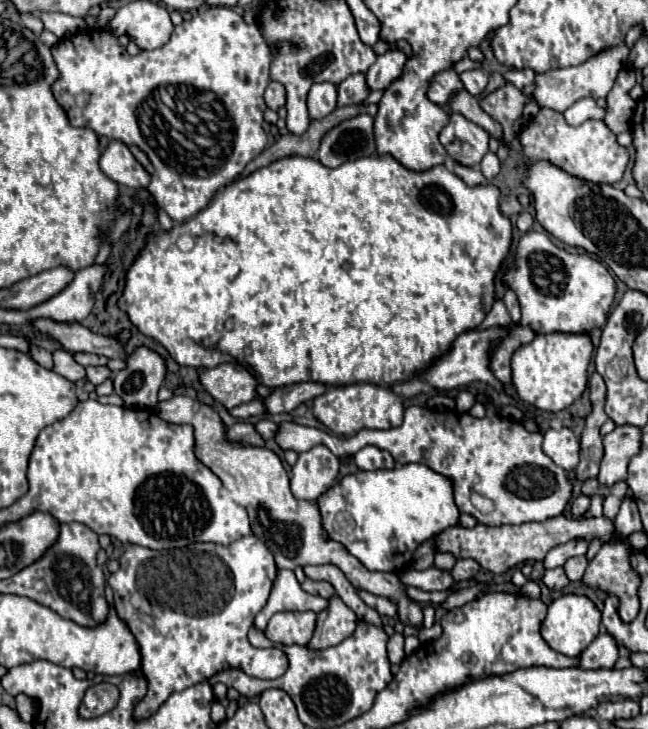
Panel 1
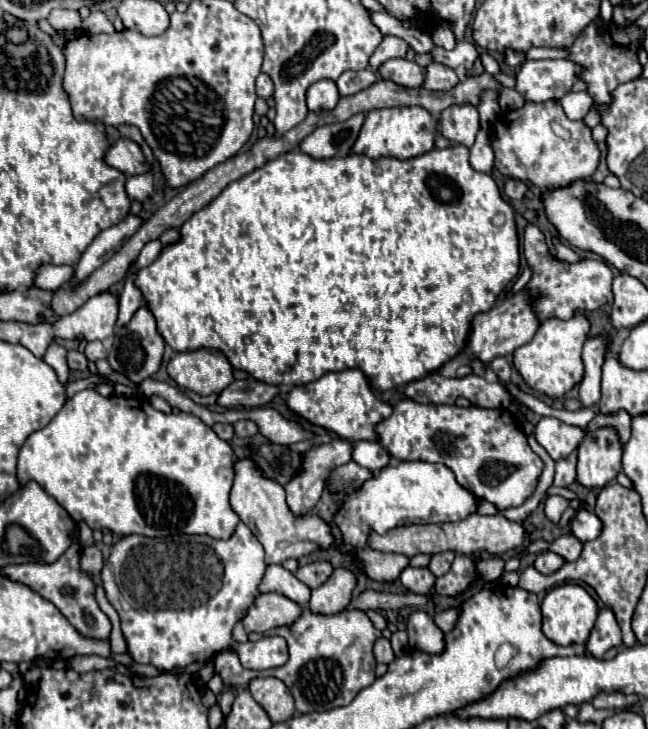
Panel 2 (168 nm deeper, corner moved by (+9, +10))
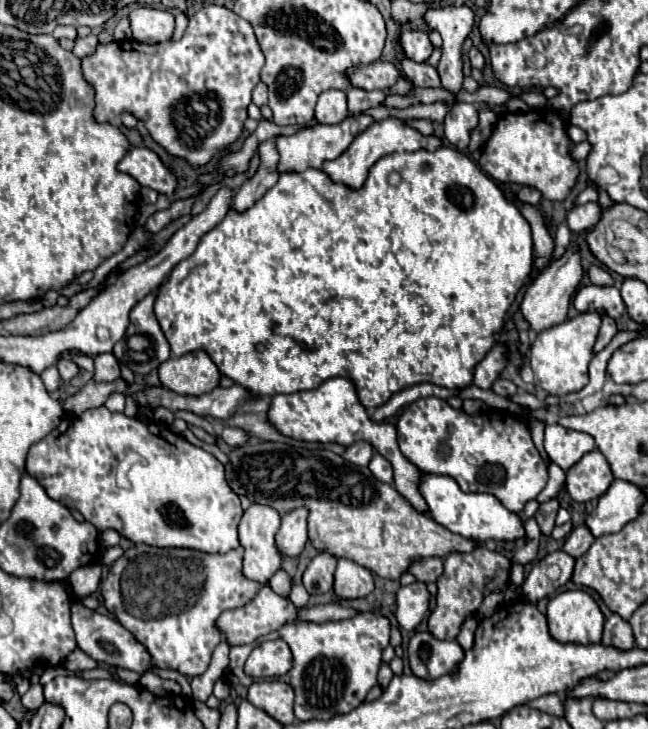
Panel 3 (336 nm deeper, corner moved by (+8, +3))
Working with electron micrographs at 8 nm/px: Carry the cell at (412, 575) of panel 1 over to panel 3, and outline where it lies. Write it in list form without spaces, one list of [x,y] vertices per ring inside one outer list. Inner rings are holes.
[[[416,581],[408,587],[400,587],[398,609],[396,609],[396,619],[400,627],[406,631],[414,631],[428,613],[428,601],[430,601],[430,593],[426,591],[424,583]]]

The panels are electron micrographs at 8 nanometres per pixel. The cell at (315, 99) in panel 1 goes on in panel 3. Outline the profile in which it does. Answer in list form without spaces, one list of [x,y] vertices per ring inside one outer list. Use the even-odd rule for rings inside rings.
[[[328,89],[318,97],[318,103],[316,103],[318,123],[340,123],[346,117],[348,117],[346,91]]]

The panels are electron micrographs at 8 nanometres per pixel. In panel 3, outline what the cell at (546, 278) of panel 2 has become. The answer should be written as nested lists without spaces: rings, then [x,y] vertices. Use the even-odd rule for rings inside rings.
[[[588,285],[580,287],[574,295],[574,307],[578,311],[604,311],[612,319],[618,319],[624,315],[626,305],[622,303],[620,291],[616,287],[598,287],[598,285]]]

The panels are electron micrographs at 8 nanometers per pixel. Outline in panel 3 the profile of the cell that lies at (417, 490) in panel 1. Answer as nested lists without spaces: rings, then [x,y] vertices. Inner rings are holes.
[[[422,475],[420,491],[428,501],[432,519],[448,531],[462,535],[464,539],[486,543],[486,541],[516,541],[522,539],[524,521],[518,513],[510,513],[494,495],[488,493],[464,493],[452,477],[444,475]]]

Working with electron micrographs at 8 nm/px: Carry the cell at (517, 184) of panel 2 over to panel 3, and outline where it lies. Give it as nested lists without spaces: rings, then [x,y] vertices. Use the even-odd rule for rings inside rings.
[[[522,187],[522,189],[516,193],[516,197],[518,197],[520,201],[524,201],[524,203],[538,205],[538,201],[540,201],[542,193],[540,193],[538,189],[534,189],[534,187]]]

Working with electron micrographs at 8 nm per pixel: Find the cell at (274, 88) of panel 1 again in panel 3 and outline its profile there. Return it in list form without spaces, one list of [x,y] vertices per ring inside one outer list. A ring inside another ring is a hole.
[[[258,83],[252,91],[252,101],[260,107],[260,105],[266,105],[268,103],[268,87],[264,83]]]

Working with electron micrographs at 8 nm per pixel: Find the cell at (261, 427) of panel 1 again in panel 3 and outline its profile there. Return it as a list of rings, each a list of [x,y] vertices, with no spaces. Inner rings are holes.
[[[224,427],[222,431],[222,439],[230,445],[230,447],[240,447],[242,443],[248,441],[246,433],[242,429],[236,429],[236,427]]]

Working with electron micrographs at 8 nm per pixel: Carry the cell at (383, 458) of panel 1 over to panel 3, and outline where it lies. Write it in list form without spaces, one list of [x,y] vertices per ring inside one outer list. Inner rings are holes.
[[[380,453],[374,455],[374,459],[370,461],[368,467],[370,467],[372,475],[374,475],[378,481],[382,481],[382,483],[392,483],[392,465],[390,465],[390,461],[384,459]]]

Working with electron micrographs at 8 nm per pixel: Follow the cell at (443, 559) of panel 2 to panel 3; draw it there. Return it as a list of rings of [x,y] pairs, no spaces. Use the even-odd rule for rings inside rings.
[[[424,557],[410,563],[408,573],[412,573],[418,581],[436,581],[442,575],[442,559],[440,557]]]

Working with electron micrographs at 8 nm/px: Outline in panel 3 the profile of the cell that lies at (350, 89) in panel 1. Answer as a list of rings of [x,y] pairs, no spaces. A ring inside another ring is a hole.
[[[348,89],[348,109],[350,113],[362,113],[372,107],[380,107],[386,99],[384,91],[364,91],[364,89]]]

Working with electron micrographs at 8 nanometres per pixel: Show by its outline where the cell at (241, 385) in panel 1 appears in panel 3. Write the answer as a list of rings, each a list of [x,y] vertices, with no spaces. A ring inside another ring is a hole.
[[[194,351],[164,361],[158,367],[158,377],[162,385],[182,395],[204,395],[218,387],[220,371],[206,351]]]

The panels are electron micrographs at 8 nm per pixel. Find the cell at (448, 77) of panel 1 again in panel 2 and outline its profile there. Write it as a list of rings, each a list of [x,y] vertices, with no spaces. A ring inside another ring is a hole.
[[[407,58],[387,60],[379,68],[379,72],[385,80],[391,80],[405,88],[421,88],[425,82],[425,68],[419,66],[415,60],[407,60]]]

